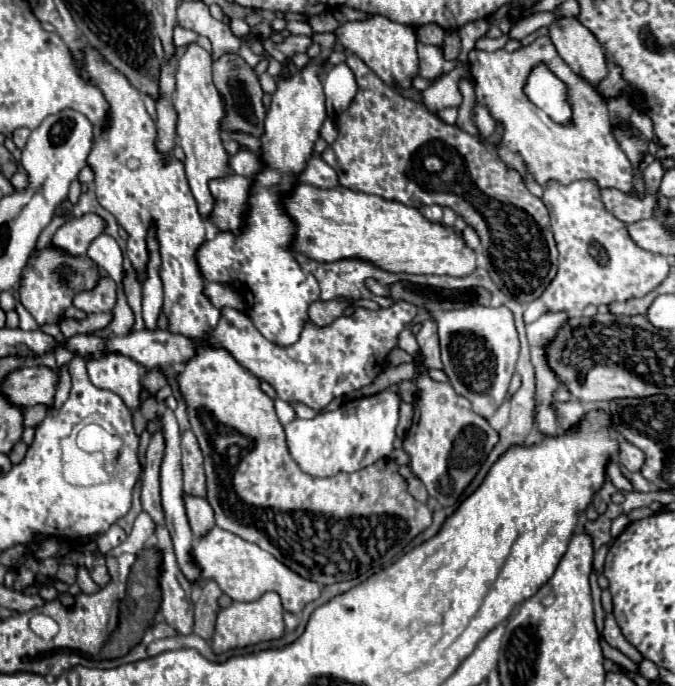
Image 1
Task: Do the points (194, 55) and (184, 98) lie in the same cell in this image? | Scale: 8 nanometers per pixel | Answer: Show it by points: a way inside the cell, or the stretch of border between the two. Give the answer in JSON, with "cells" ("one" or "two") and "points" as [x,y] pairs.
{"cells":"one","points":[[187,88]]}

